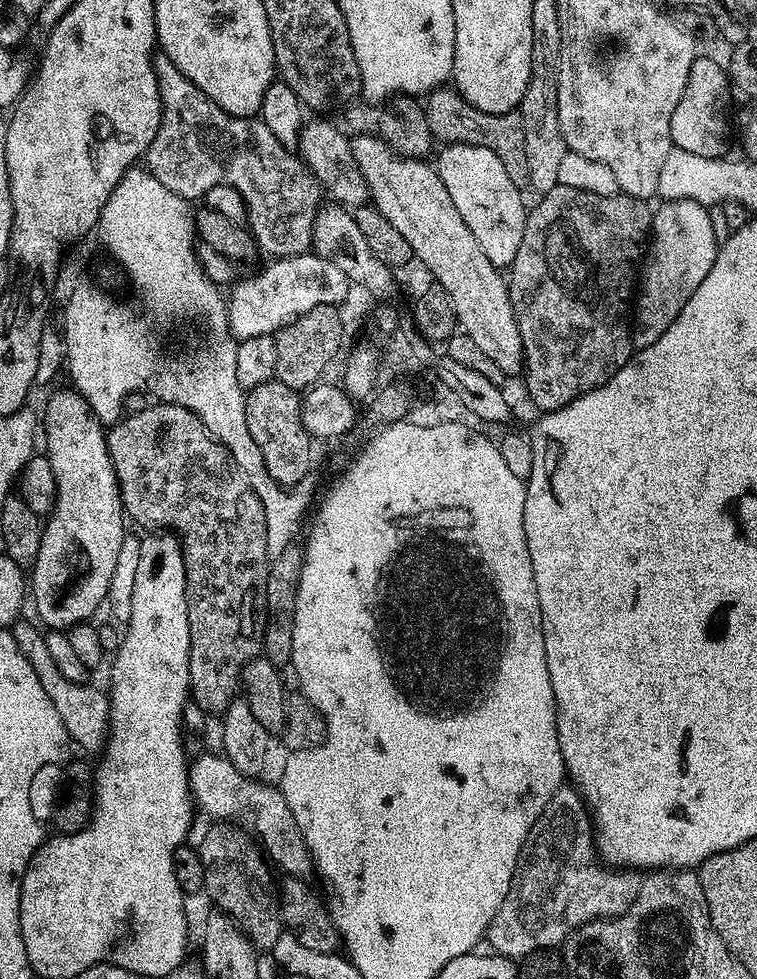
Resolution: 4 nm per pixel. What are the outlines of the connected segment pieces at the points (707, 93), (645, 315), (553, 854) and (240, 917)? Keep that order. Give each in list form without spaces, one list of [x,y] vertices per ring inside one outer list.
[[[704,54],[697,55],[696,61],[690,66],[690,78],[686,78],[686,90],[682,90],[682,98],[674,110],[674,118],[670,118],[670,134],[673,145],[690,154],[698,154],[701,158],[721,159],[728,148],[728,124],[730,128],[730,112],[728,107],[732,104],[733,85],[726,71],[725,65]]]
[[[669,200],[661,203],[652,213],[652,230],[650,233],[650,252],[652,257],[645,259],[642,264],[642,275],[638,280],[638,291],[634,296],[634,311],[630,316],[632,329],[632,347],[639,350],[650,346],[650,342],[658,342],[666,330],[670,330],[670,322],[678,318],[682,306],[690,302],[694,290],[702,286],[702,278],[710,274],[710,266],[714,266],[714,258],[718,251],[716,228],[712,225],[712,216],[707,207],[693,200]]]
[[[562,786],[534,822],[532,835],[526,838],[524,851],[520,853],[518,875],[512,880],[503,906],[490,922],[486,944],[492,947],[489,949],[493,953],[509,958],[523,958],[539,948],[559,949],[582,925],[592,920],[615,918],[630,910],[638,898],[638,890],[642,890],[643,881],[644,876],[639,871],[605,867],[596,846],[594,817],[584,797],[575,787]]]
[[[216,822],[212,824],[213,828],[201,838],[200,844],[198,843],[198,851],[200,857],[202,858],[202,866],[204,867],[204,892],[206,896],[209,896],[213,900],[215,907],[219,911],[223,912],[228,917],[236,922],[243,929],[243,932],[248,937],[248,940],[253,944],[257,950],[270,950],[278,942],[280,936],[285,935],[286,925],[284,922],[284,917],[280,914],[280,901],[278,899],[277,893],[274,891],[274,884],[272,888],[272,876],[268,873],[268,868],[270,869],[269,861],[266,859],[265,853],[262,851],[261,845],[257,843],[255,839],[243,827],[237,826],[232,822]]]

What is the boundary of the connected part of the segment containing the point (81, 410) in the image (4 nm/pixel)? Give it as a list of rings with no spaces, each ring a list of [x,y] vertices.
[[[65,386],[61,392],[49,398],[44,416],[42,412],[42,444],[48,447],[46,455],[54,470],[56,490],[38,554],[30,565],[30,600],[36,603],[36,612],[41,620],[39,623],[45,629],[69,630],[76,624],[91,621],[91,616],[108,596],[108,587],[116,576],[120,551],[124,548],[124,502],[120,497],[116,471],[110,462],[105,425],[92,413],[80,392]]]

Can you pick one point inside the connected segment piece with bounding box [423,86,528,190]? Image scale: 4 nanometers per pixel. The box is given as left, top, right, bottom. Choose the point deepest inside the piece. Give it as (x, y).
(452, 119)

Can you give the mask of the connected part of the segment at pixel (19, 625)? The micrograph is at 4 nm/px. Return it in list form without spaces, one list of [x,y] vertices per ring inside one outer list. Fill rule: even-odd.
[[[24,618],[17,620],[10,629],[12,637],[16,639],[18,650],[22,650],[22,654],[38,675],[42,688],[54,703],[62,724],[66,726],[69,739],[88,752],[99,753],[107,743],[111,727],[111,699],[107,691],[90,686],[91,684],[86,682],[80,684],[66,679],[58,670],[52,654],[48,651],[45,633],[35,623],[34,625],[27,624],[26,620]]]

